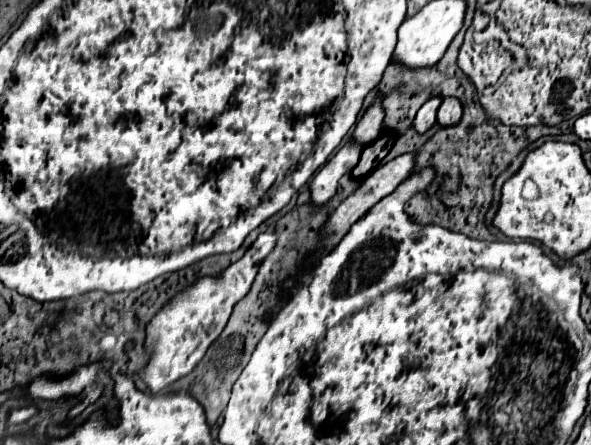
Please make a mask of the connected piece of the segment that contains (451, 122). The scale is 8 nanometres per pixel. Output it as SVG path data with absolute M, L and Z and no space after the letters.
M444 98L440 108L438 108L438 126L440 128L448 128L448 126L456 126L462 118L462 106L460 102L456 102L456 98Z

